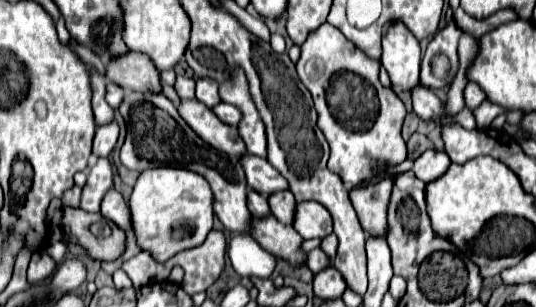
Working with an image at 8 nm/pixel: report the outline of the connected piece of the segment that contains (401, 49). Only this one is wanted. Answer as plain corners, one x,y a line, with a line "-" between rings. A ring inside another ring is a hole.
392,22
382,38
382,66
390,76
392,88
414,90
420,84
420,60
420,46
414,34
402,22

